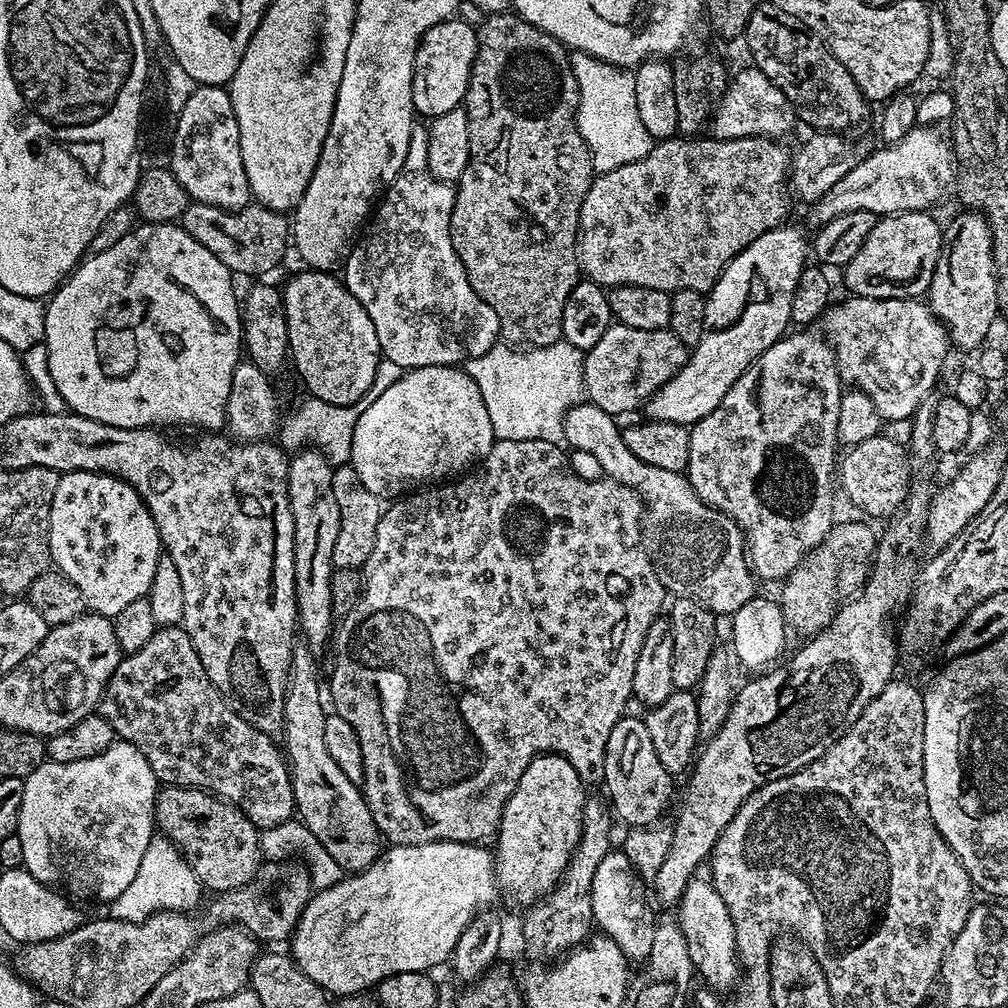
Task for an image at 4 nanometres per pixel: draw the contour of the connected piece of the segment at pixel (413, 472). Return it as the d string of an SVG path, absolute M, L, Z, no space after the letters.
M451 364L422 366L407 369L358 418L354 426L350 466L362 478L362 486L370 494L381 498L400 498L421 486L432 486L449 478L459 477L480 463L490 449L496 435L486 414L486 402L463 367Z

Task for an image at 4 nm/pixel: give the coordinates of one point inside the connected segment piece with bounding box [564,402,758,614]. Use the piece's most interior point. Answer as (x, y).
(697, 551)

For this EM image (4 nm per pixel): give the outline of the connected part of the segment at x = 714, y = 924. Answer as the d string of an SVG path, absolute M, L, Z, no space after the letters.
M694 878L686 886L678 905L678 923L686 938L686 950L690 954L695 975L705 980L709 989L717 993L731 993L742 976L740 961L736 955L734 924L730 922L730 910L722 902L722 894L712 885L711 879Z

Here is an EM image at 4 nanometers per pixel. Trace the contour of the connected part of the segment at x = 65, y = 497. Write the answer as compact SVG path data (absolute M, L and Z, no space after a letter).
M66 472L61 475L58 482L58 490L54 490L54 502L50 506L50 526L48 527L48 541L50 542L50 554L52 555L52 564L60 571L63 576L70 578L78 590L82 590L82 598L85 605L91 611L97 612L99 616L115 618L122 614L125 606L130 606L130 602L138 602L138 598L148 595L150 582L154 582L154 569L158 566L162 555L162 545L160 535L156 529L154 518L150 510L142 502L140 495L129 486L119 476L110 476L107 472Z

